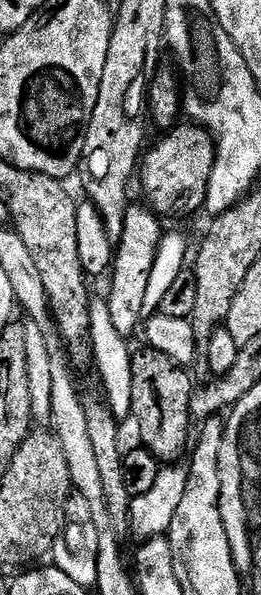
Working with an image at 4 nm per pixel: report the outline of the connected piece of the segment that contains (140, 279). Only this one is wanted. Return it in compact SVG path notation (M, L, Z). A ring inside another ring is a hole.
M142 203L131 204L126 210L122 233L116 239L116 252L112 260L114 278L110 281L110 297L108 296L106 306L108 312L112 314L112 324L116 327L116 331L120 331L120 335L127 339L133 338L132 335L137 329L139 332L144 321L144 294L148 292L148 279L152 275L152 267L156 263L156 251L164 236L164 228L162 229L161 224L163 225L163 222L153 209Z

